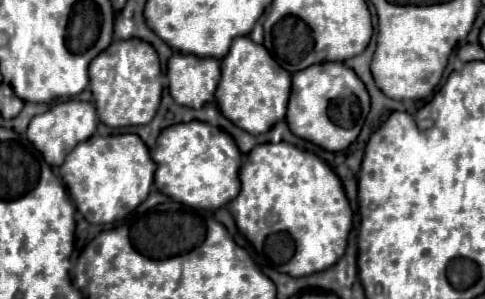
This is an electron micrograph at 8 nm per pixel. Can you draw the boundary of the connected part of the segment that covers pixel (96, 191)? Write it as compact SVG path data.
M138 134L92 136L90 140L80 142L60 166L60 176L76 208L90 224L108 224L134 212L134 208L148 198L154 172L156 162L150 158L148 148Z

